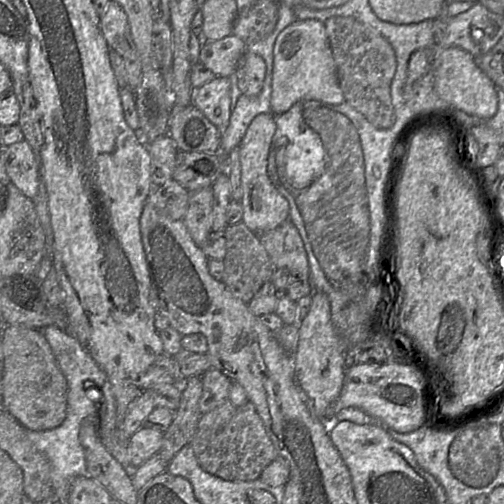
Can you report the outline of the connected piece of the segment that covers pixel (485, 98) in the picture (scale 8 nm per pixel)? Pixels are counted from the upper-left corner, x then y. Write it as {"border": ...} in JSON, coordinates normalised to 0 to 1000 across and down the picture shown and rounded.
{"border":[[[911,93],[885,95],[863,139],[861,175],[871,192],[903,216],[950,234],[974,234],[988,216],[986,175],[944,127],[942,115]]]}

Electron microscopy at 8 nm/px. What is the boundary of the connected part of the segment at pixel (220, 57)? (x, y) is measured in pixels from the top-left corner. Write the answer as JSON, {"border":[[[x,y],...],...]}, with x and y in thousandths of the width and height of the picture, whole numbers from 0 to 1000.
{"border":[[[462,67],[437,79],[403,79],[395,123],[429,151],[456,153],[478,125],[488,91],[482,79]]]}

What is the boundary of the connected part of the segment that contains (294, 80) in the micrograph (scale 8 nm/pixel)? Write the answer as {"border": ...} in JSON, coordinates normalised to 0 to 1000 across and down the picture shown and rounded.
{"border":[[[583,42],[552,69],[542,103],[540,226],[569,222],[595,198],[631,198],[659,208],[685,202],[643,44]]]}

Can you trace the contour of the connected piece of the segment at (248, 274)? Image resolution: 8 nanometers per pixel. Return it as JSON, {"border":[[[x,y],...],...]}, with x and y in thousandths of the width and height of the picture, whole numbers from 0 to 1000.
{"border":[[[575,435],[514,464],[498,458],[482,440],[452,446],[442,468],[448,474],[448,506],[440,516],[446,532],[438,560],[488,603],[528,560],[538,560],[563,579],[585,562],[613,558],[613,520],[603,482]]]}

